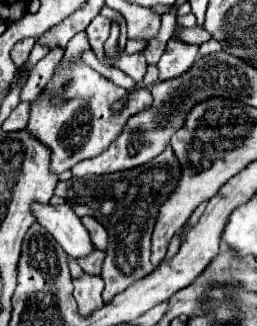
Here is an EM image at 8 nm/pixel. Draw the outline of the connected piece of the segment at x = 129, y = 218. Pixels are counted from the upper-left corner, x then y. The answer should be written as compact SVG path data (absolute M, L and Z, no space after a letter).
M168 146L160 156L154 160L114 174L102 176L84 176L84 178L70 178L66 182L58 182L56 196L64 198L66 204L78 216L94 216L110 236L110 250L106 250L106 262L102 266L102 278L106 288L102 298L106 304L120 292L124 292L136 280L148 276L154 266L150 264L150 238L156 226L160 206L170 198L178 180L180 180L182 166Z

